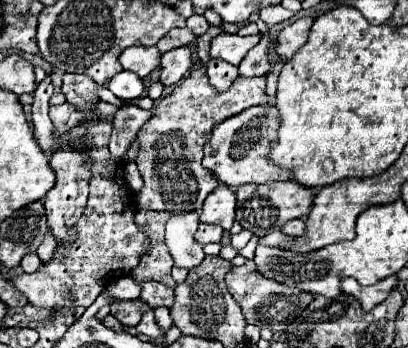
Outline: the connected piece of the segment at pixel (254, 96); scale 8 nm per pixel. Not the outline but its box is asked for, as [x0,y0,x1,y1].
[135,63,269,215]

